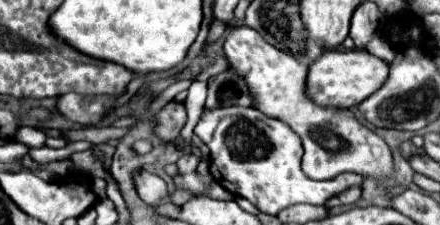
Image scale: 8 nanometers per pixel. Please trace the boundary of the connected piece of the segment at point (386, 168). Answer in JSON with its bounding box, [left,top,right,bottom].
[223,26,393,180]

